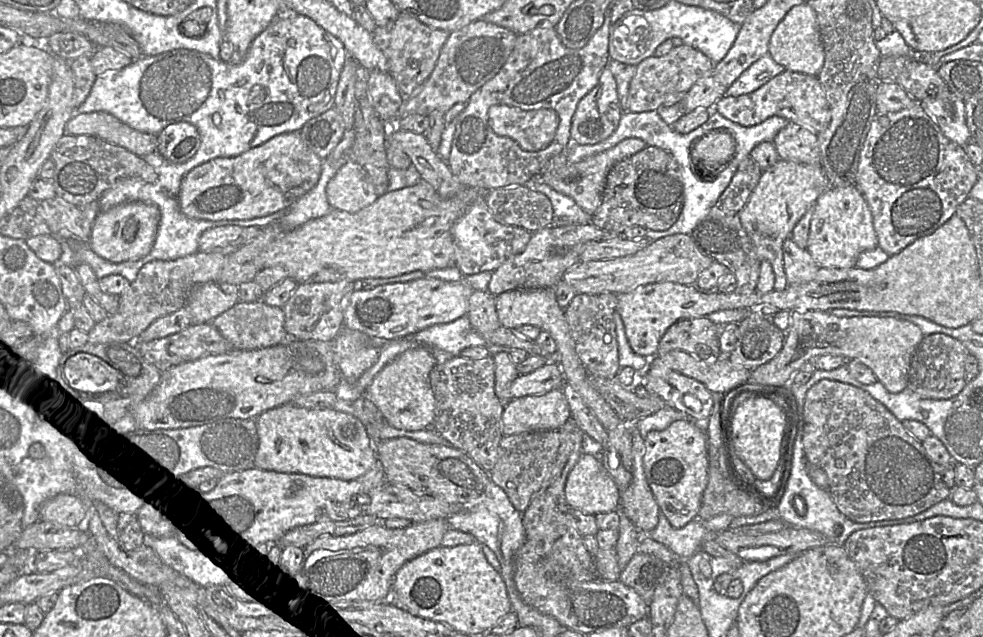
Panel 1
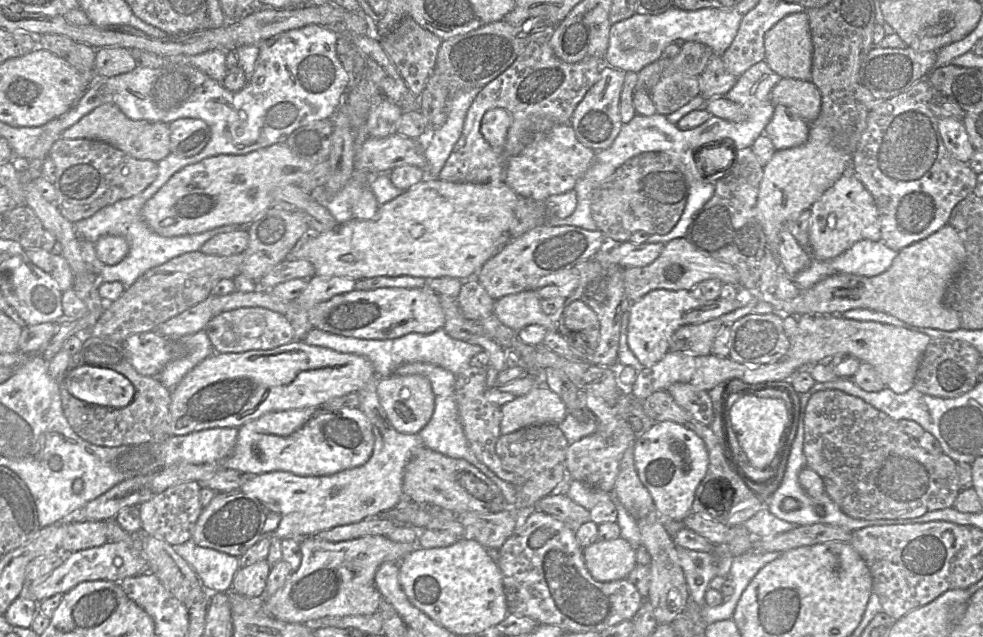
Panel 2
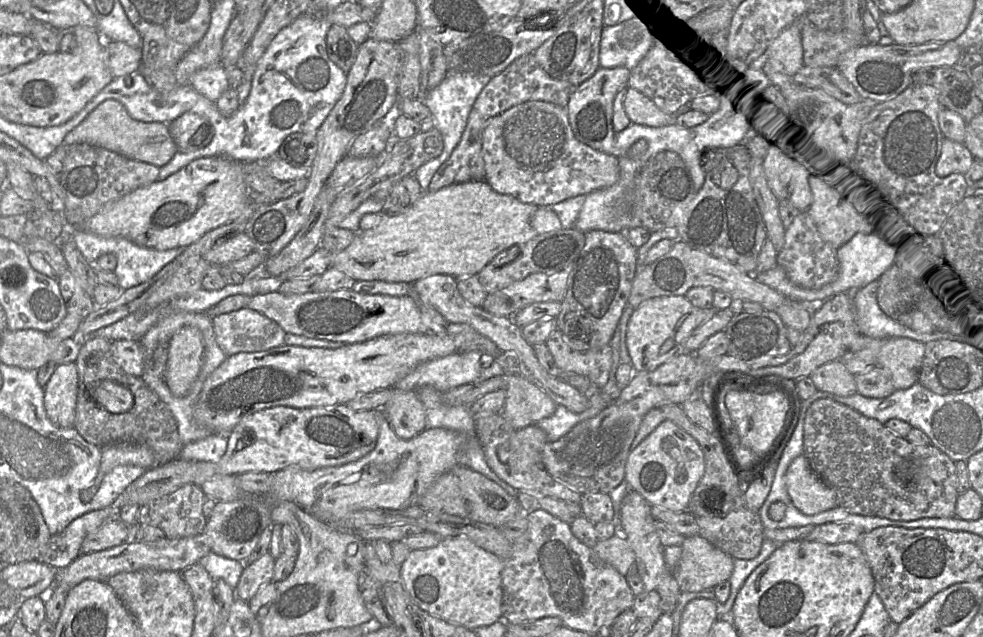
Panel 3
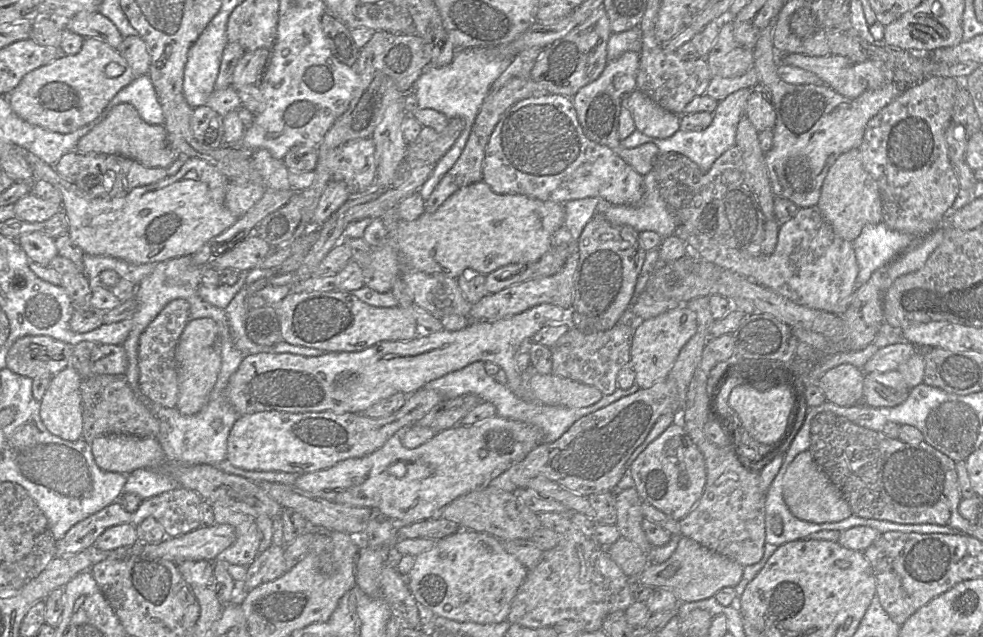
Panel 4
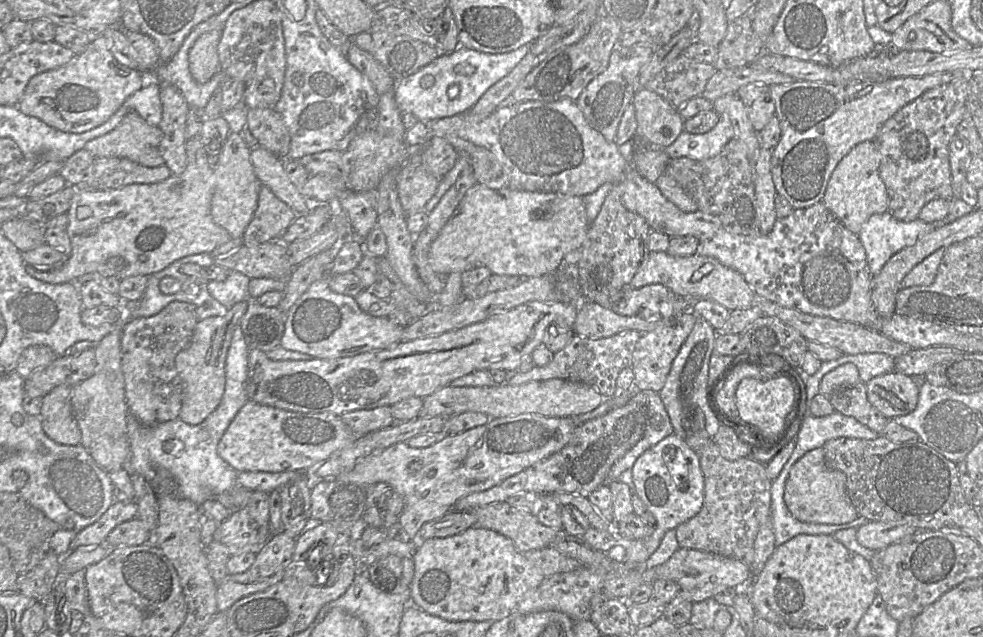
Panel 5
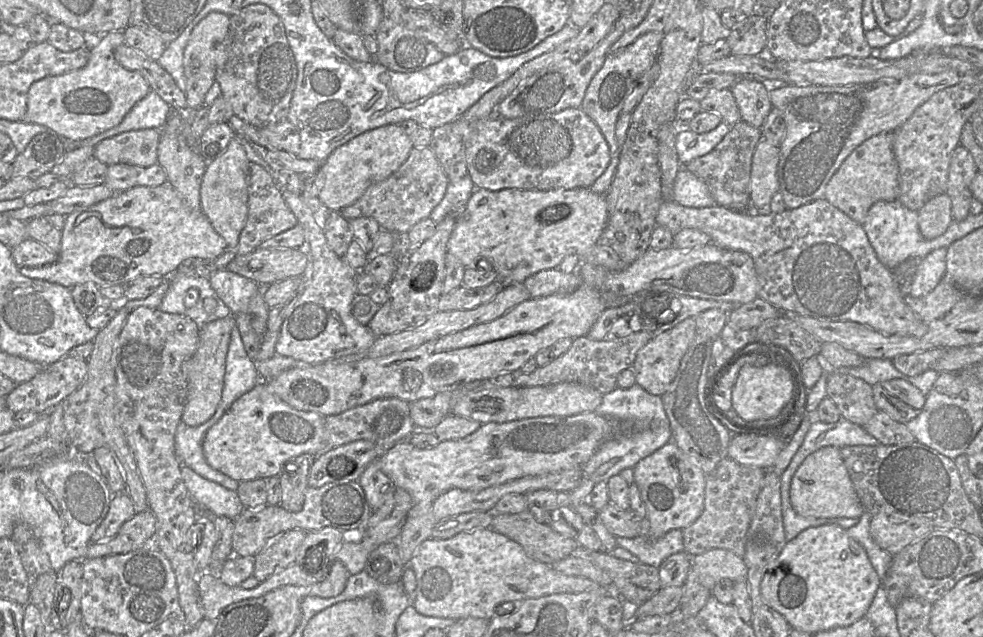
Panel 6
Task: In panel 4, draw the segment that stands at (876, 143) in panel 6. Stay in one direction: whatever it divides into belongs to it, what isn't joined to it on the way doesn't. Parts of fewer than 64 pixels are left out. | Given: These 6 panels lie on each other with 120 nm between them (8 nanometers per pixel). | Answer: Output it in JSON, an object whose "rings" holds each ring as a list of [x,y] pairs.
{"rings":[[[859,148],[841,154],[830,167],[817,206],[833,231],[849,242],[859,236],[865,225],[876,225],[883,221],[879,188],[864,168]]]}

